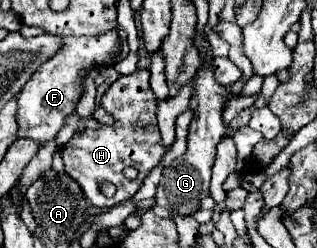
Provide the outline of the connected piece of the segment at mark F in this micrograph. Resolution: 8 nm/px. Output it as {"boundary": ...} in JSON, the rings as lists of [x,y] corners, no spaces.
{"boundary":[[[115,30],[101,34],[101,38],[65,36],[63,48],[51,60],[39,66],[39,70],[27,80],[27,84],[17,94],[17,138],[31,138],[35,142],[53,140],[83,94],[83,70],[89,70],[91,66],[111,64],[117,46],[119,36]]]}

